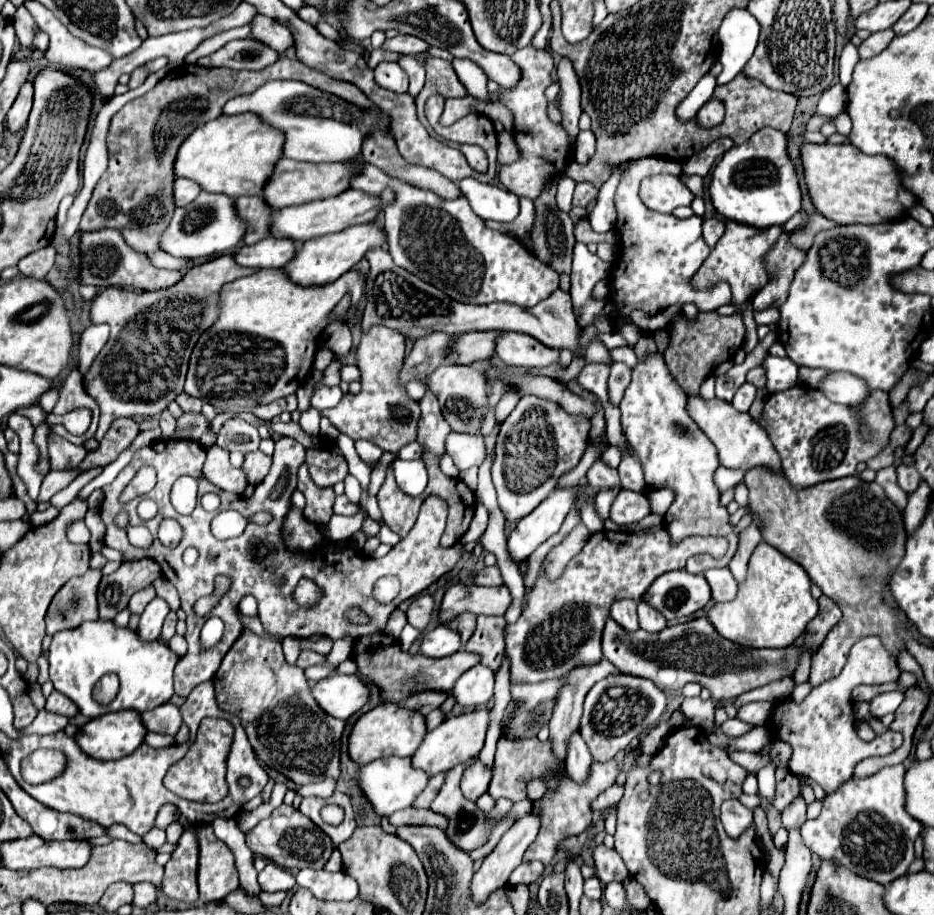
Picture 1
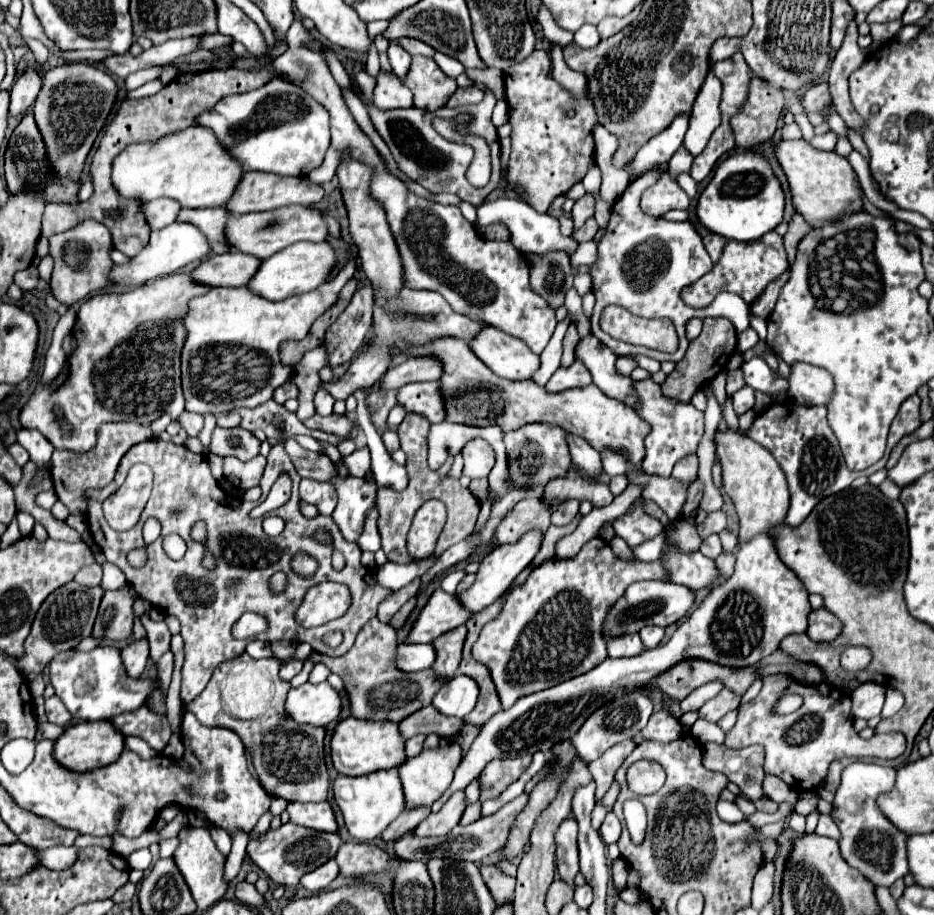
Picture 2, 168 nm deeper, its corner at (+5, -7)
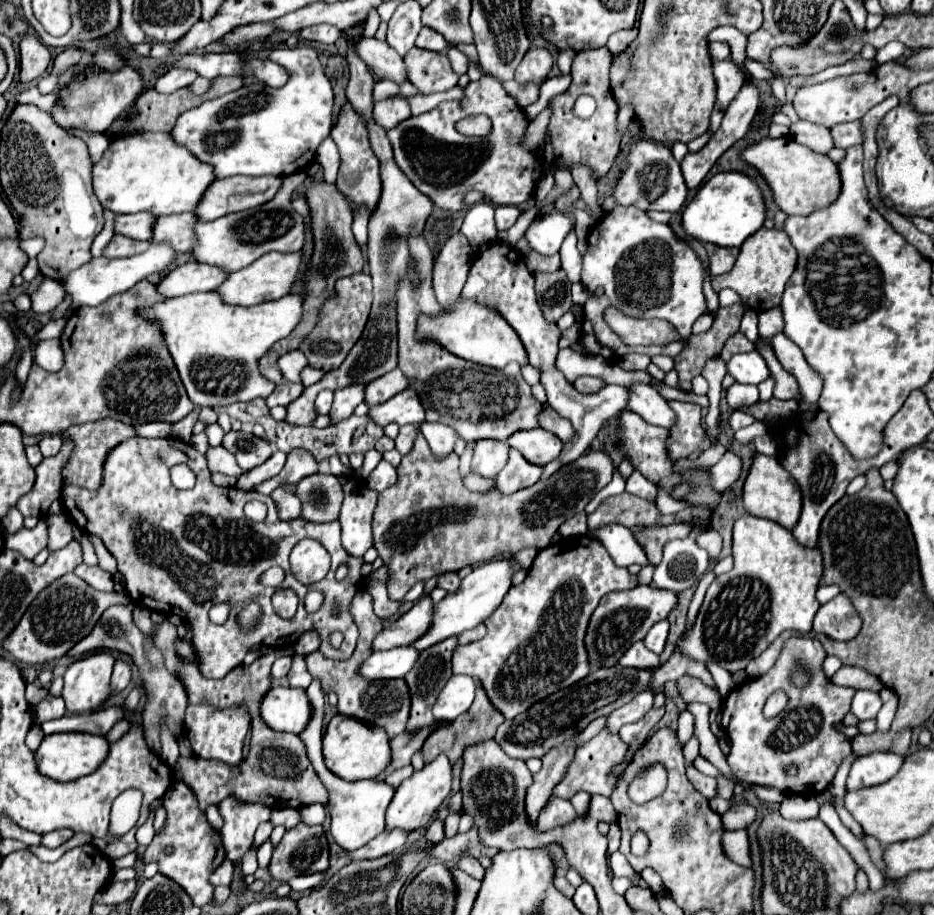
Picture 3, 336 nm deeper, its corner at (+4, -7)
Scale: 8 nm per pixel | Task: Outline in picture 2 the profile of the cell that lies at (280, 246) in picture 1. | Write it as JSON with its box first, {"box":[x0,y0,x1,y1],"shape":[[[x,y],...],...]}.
{"box":[192,252,262,286],"shape":[[[228,252],[204,260],[192,270],[192,278],[206,286],[244,286],[254,276],[262,260],[250,258],[250,254]]]}

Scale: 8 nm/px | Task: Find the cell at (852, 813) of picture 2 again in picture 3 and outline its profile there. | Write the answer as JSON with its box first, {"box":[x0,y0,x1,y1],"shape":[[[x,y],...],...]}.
{"box":[847,752,903,790],"shape":[[[873,752],[869,756],[861,756],[851,766],[851,772],[847,778],[847,790],[883,784],[899,772],[901,764],[903,764],[903,758],[889,752]]]}

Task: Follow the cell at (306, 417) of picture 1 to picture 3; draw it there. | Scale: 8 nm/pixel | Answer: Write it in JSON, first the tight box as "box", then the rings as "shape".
{"box":[279,350,307,382],"shape":[[[299,350],[287,352],[285,356],[279,358],[279,370],[281,370],[283,378],[289,380],[289,382],[301,380],[301,378],[299,378],[299,372],[301,372],[305,366],[307,366],[307,358],[305,358],[305,354],[299,352]]]}

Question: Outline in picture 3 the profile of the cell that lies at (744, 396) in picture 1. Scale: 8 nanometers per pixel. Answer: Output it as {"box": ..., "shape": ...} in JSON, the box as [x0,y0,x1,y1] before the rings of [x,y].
{"box":[727,382,759,410],"shape":[[[735,382],[729,390],[727,390],[727,404],[737,410],[741,406],[751,406],[755,402],[759,402],[759,390],[757,386],[747,386],[747,384],[739,384]]]}

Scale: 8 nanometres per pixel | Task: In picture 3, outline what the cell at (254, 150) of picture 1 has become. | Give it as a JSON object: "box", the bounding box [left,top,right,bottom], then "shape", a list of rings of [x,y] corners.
{"box":[93,132,215,216],"shape":[[[143,132],[143,134],[123,134],[119,138],[111,138],[107,150],[103,152],[101,160],[93,164],[93,190],[99,198],[101,206],[105,210],[111,210],[113,214],[137,214],[137,212],[149,212],[155,216],[167,216],[167,214],[181,214],[181,212],[193,212],[199,204],[203,192],[207,186],[215,180],[213,168],[209,164],[199,162],[185,146],[179,146],[173,142],[171,134],[159,134],[159,132]]]}

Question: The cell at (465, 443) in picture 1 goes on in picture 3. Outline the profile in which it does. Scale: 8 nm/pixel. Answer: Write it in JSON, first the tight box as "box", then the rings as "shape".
{"box":[471,440,509,478],"shape":[[[479,440],[475,446],[471,470],[481,474],[483,478],[495,478],[499,470],[507,464],[509,446],[505,442],[491,442],[491,440]]]}

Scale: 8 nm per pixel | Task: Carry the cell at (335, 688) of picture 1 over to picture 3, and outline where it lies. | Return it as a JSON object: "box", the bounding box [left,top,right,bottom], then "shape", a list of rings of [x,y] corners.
{"box":[261,688,311,734],"shape":[[[271,688],[261,702],[261,718],[277,732],[299,734],[311,718],[311,702],[301,688]]]}

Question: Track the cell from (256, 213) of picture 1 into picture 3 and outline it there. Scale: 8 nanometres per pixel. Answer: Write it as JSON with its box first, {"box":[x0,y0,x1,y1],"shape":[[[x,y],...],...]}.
{"box":[151,212,197,256],"shape":[[[193,212],[161,216],[155,220],[151,242],[167,242],[179,254],[189,256],[189,250],[195,244],[195,236],[193,236],[195,224],[197,224],[197,216]]]}

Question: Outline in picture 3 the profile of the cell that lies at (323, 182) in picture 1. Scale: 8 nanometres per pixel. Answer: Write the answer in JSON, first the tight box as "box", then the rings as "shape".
{"box":[195,176,281,220],"shape":[[[233,176],[211,182],[195,208],[195,216],[199,220],[215,220],[231,212],[241,212],[249,208],[257,208],[269,202],[275,192],[281,188],[281,178],[259,176]]]}

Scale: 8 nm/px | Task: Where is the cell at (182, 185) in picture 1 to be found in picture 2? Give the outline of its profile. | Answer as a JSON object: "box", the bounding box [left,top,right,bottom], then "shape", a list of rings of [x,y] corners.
{"box":[144,198,182,228],"shape":[[[156,198],[154,202],[144,204],[144,214],[152,228],[164,228],[172,224],[178,218],[178,210],[182,210],[182,206],[178,206],[178,202],[172,198]]]}

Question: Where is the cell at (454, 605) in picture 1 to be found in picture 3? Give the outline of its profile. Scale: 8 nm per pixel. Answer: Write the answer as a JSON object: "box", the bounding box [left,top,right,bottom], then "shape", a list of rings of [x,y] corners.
{"box":[371,596,433,652],"shape":[[[429,596],[421,598],[399,620],[391,622],[383,632],[377,634],[377,638],[371,646],[373,652],[391,650],[391,648],[399,648],[399,646],[411,646],[431,626],[431,614],[433,614],[431,598]]]}

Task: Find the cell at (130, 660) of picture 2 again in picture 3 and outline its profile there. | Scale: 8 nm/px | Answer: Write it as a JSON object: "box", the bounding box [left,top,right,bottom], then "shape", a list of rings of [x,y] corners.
{"box":[111,660,131,696],"shape":[[[117,660],[111,676],[111,696],[123,692],[129,686],[129,682],[131,682],[131,664]]]}

